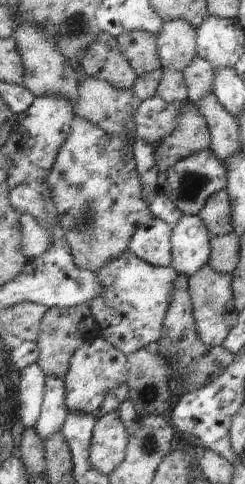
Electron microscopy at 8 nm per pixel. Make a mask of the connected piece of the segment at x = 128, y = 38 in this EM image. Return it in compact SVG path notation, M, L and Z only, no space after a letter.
M130 30L115 38L119 50L138 74L161 69L157 52L157 36L144 30Z

